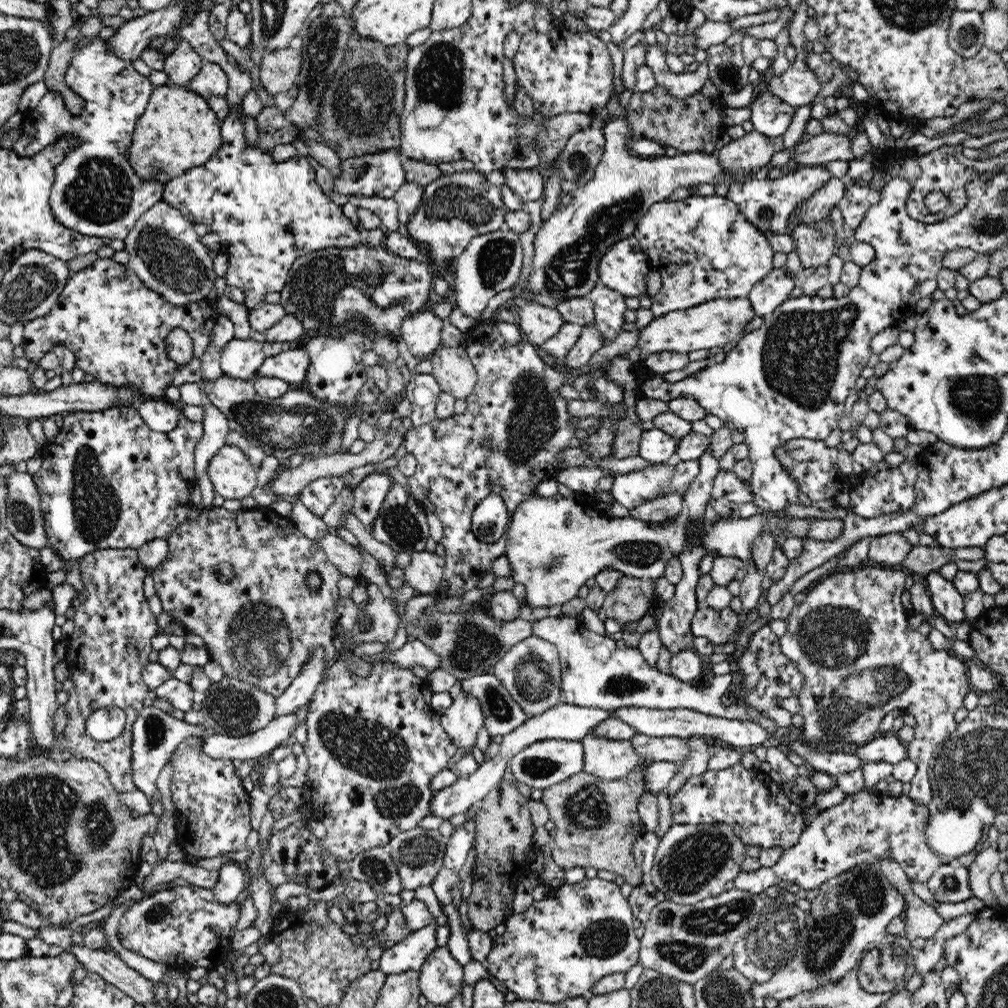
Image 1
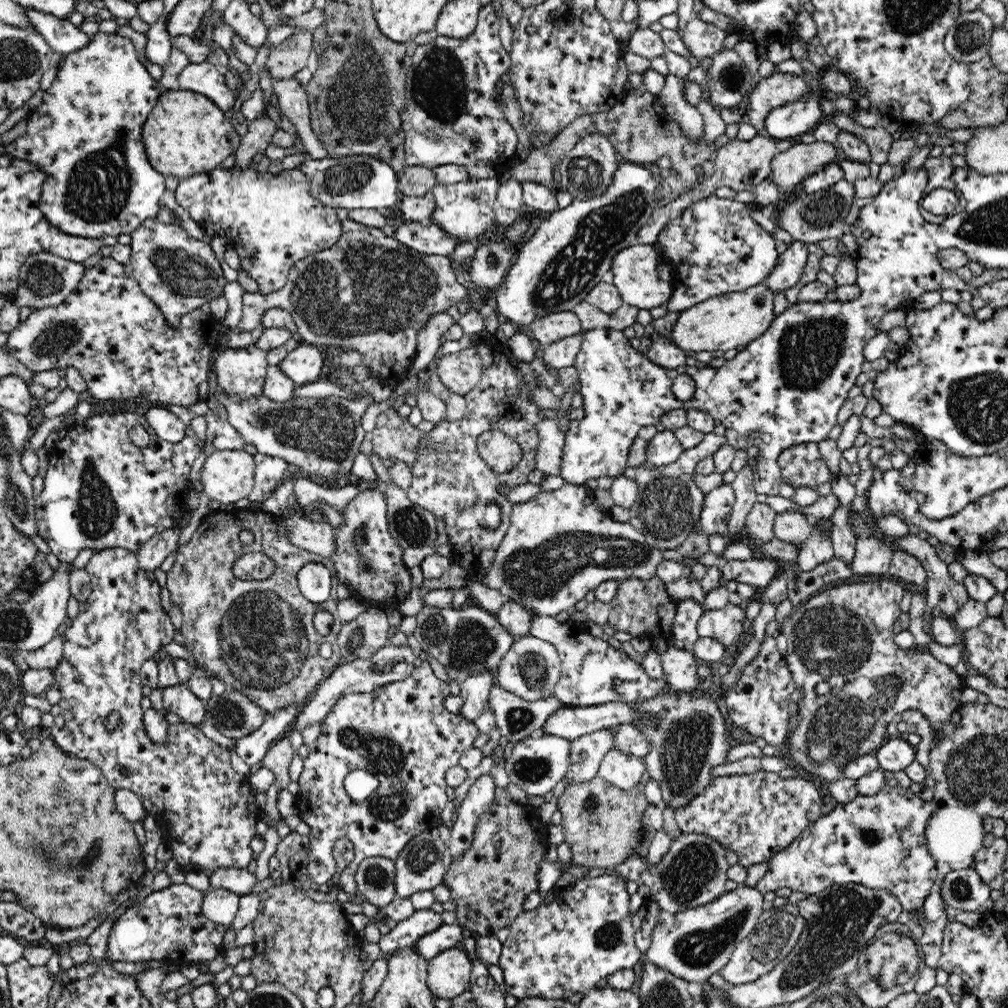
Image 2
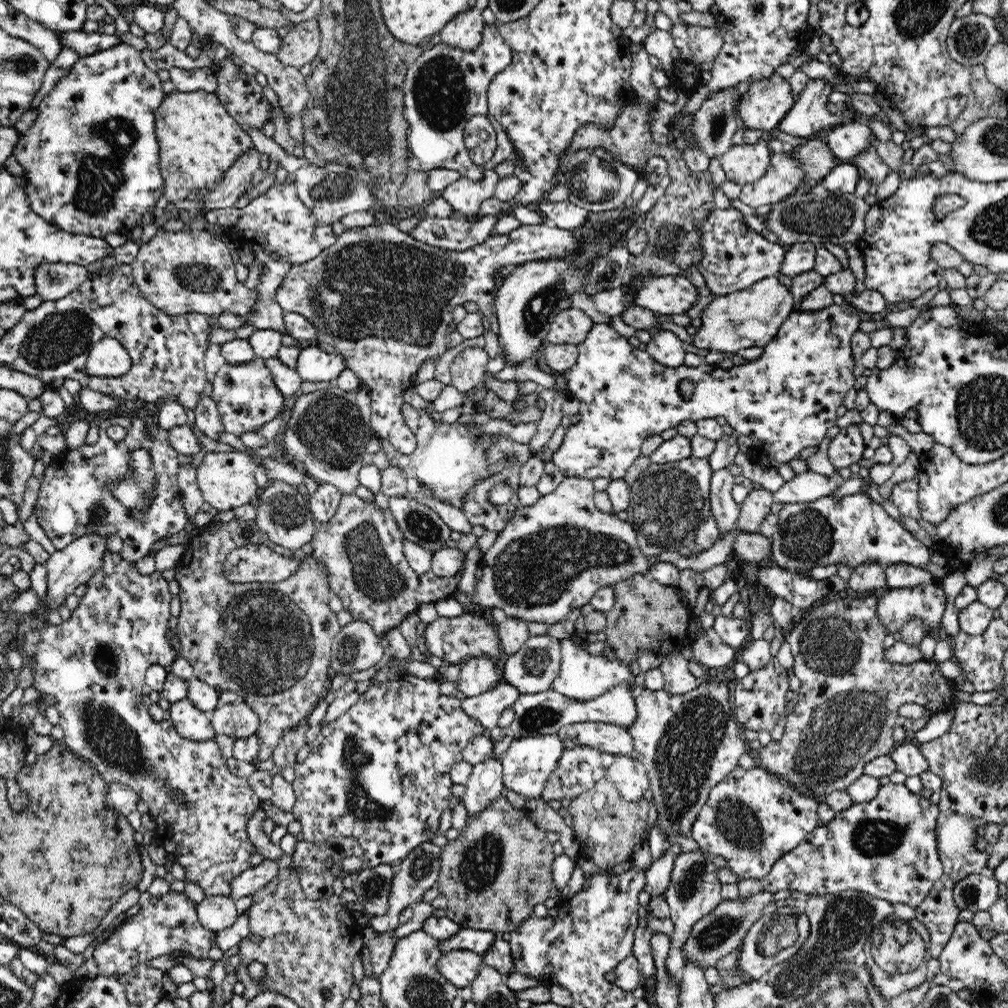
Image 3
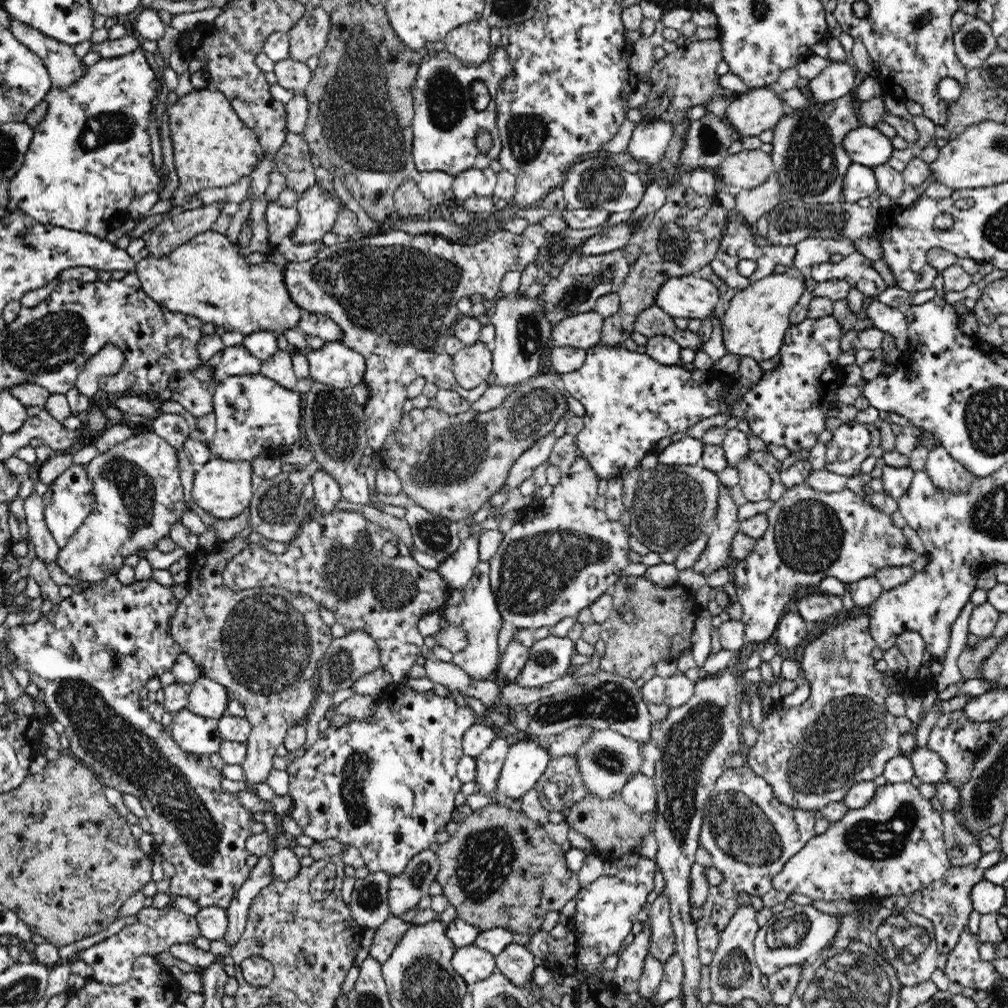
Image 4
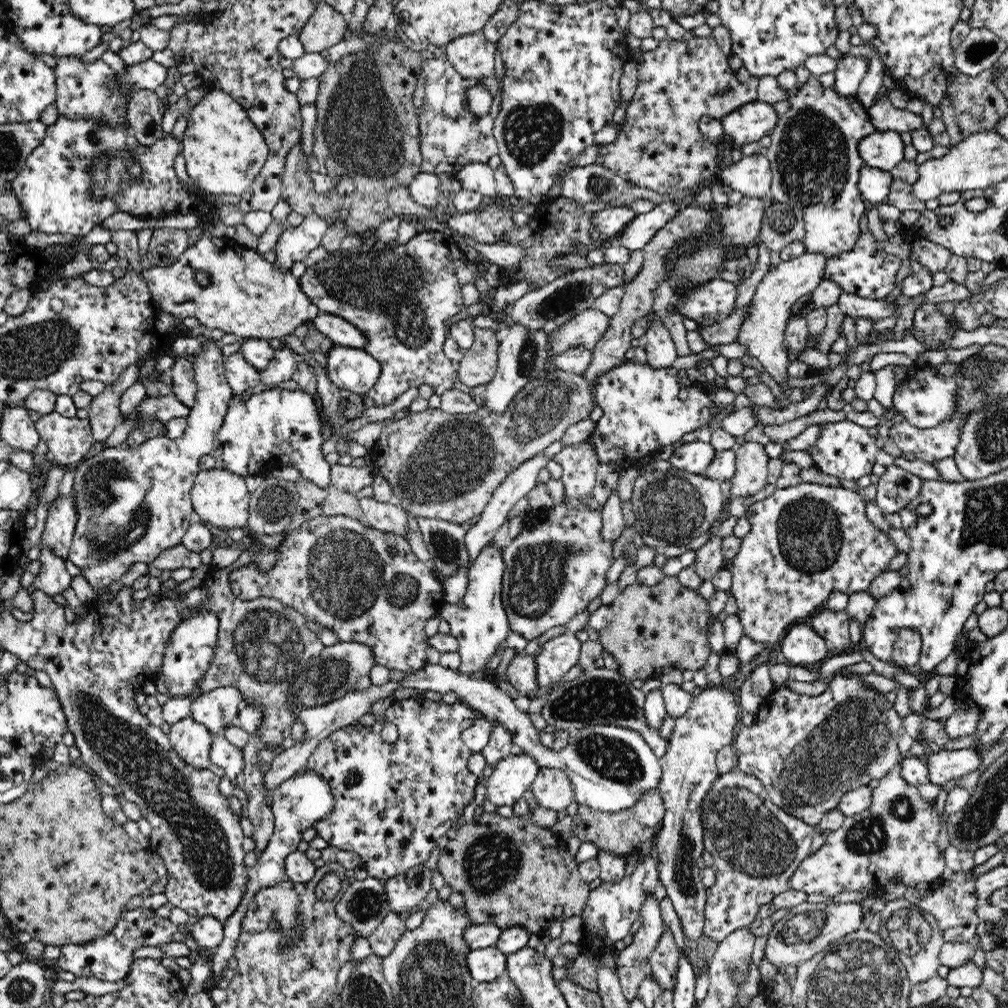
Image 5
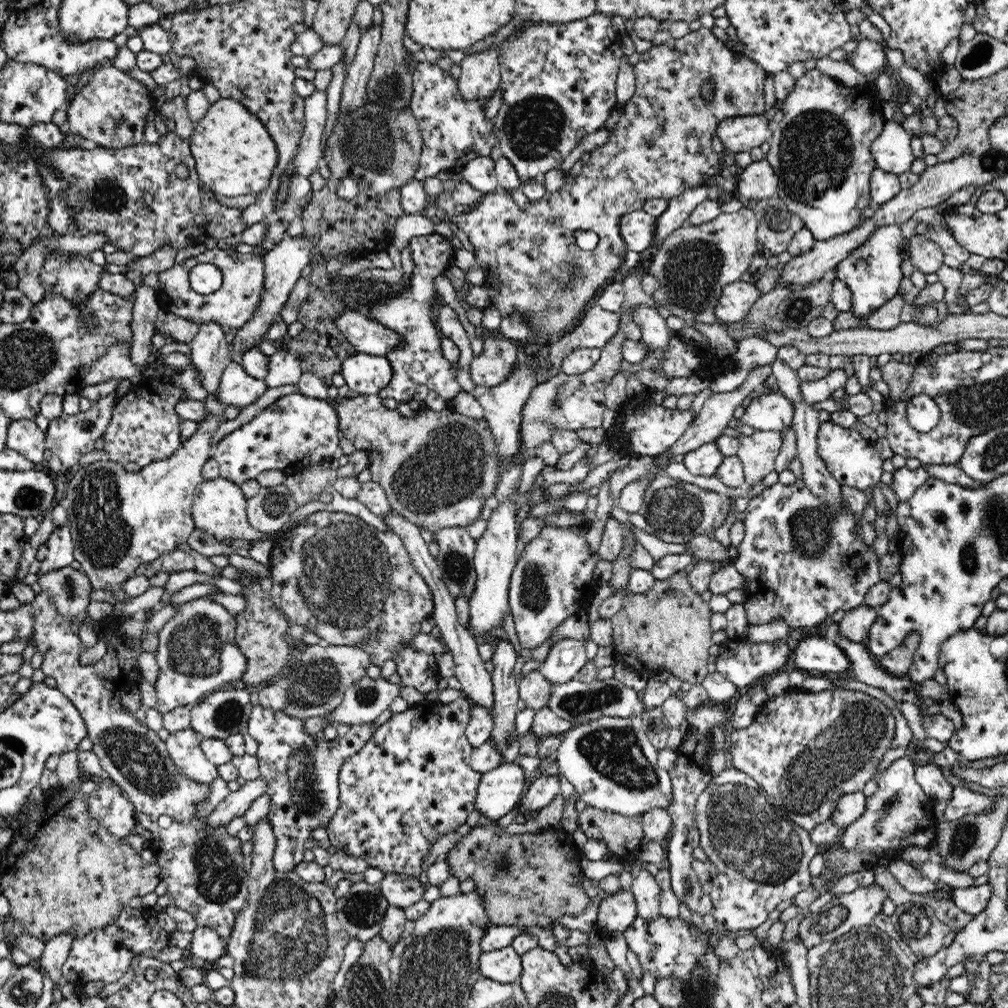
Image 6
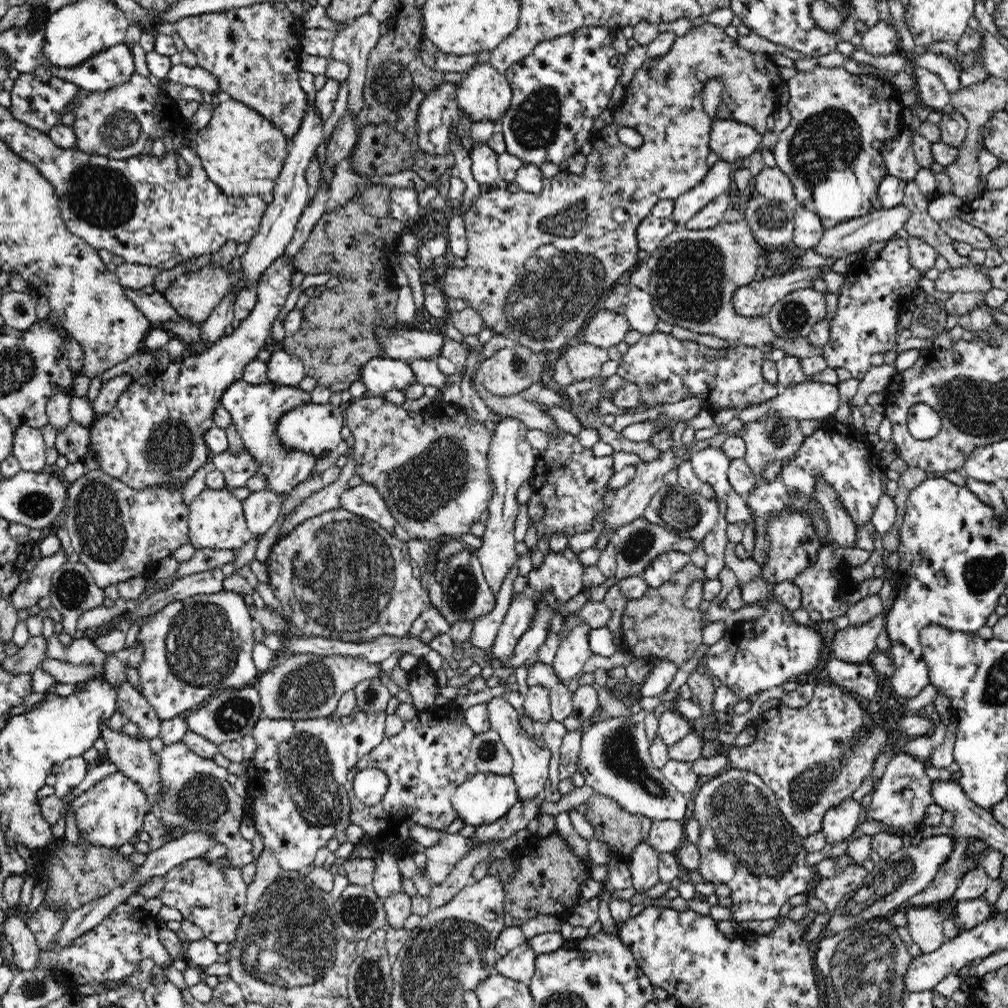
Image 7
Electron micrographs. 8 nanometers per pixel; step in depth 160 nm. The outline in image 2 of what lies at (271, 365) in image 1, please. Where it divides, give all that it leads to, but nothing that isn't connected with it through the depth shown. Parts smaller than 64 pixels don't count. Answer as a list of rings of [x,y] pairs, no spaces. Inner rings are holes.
[[[299,344],[277,365],[297,386],[315,383],[325,376],[327,360],[314,345]]]

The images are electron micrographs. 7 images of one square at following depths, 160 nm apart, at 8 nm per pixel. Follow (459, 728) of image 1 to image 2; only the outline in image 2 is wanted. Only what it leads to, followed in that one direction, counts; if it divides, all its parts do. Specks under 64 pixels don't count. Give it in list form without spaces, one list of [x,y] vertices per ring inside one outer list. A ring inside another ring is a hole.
[[[492,671],[481,672],[463,680],[459,686],[462,708],[456,712],[456,715],[460,715],[464,721],[476,722],[477,716],[487,705],[492,682],[495,682]]]

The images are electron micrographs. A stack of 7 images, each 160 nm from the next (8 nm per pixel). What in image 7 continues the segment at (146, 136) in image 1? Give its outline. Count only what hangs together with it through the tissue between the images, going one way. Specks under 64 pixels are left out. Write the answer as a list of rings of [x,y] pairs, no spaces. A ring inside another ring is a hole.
[[[224,97],[216,106],[212,119],[198,130],[194,142],[210,181],[226,196],[243,197],[273,192],[290,140],[277,126],[243,102]]]

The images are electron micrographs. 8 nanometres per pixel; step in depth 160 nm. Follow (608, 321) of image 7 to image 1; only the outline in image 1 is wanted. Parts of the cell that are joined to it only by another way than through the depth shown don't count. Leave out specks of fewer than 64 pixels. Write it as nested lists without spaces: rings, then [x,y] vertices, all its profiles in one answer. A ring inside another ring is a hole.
[[[530,300],[517,306],[516,324],[524,340],[534,346],[541,346],[559,332],[565,321],[554,307],[544,306]]]

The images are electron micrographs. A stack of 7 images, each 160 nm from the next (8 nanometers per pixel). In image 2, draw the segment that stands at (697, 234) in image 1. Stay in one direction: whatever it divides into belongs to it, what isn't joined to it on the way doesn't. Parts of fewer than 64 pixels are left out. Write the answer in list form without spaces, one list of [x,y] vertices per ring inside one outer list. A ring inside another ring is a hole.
[[[712,194],[708,198],[692,203],[692,206],[686,207],[682,214],[666,222],[662,232],[656,236],[653,246],[661,256],[661,263],[668,265],[672,274],[670,298],[664,302],[668,313],[682,312],[709,298],[742,292],[765,282],[774,270],[779,254],[774,247],[774,237],[752,219],[751,212],[746,203],[719,198]]]

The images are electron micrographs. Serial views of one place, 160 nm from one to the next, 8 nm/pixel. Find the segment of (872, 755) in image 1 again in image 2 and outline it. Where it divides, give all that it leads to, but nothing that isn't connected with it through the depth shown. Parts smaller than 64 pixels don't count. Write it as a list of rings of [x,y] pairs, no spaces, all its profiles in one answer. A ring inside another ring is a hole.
[[[888,737],[873,754],[878,761],[879,768],[895,773],[903,771],[915,759],[916,748],[902,737]]]

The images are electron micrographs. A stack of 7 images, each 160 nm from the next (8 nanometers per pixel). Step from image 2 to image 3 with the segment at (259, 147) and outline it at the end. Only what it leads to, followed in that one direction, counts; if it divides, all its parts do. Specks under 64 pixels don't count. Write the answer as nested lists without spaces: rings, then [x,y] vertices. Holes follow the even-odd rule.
[[[248,148],[244,154],[240,154],[234,164],[224,172],[223,181],[213,186],[213,191],[205,202],[205,210],[226,208],[235,204],[252,180],[252,174],[258,170],[261,154],[256,148]]]

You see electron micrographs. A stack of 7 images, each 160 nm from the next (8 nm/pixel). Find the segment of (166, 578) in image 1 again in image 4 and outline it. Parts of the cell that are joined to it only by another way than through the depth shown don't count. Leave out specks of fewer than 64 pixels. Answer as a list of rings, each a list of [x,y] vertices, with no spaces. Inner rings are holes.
[[[252,531],[246,537],[242,537],[238,532],[226,541],[220,540],[206,549],[199,547],[188,554],[188,593],[179,602],[171,618],[169,632],[180,645],[182,652],[188,653],[197,668],[202,670],[199,674],[226,687],[228,698],[237,700],[245,708],[245,717],[252,724],[252,730],[247,738],[247,753],[241,765],[245,781],[249,784],[260,784],[267,780],[273,769],[272,759],[276,756],[278,746],[283,744],[288,729],[308,718],[312,702],[319,693],[317,668],[335,636],[331,626],[324,623],[320,615],[322,606],[308,595],[294,595],[276,586],[232,590],[223,583],[224,566],[250,543],[261,544],[270,552],[282,552],[282,544]]]

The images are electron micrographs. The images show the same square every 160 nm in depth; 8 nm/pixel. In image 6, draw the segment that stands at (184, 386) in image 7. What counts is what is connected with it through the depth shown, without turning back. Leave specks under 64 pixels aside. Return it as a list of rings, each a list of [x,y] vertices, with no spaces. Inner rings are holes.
[[[286,234],[280,242],[275,243],[263,256],[265,264],[265,281],[264,290],[261,296],[258,310],[252,315],[252,322],[248,322],[242,330],[235,332],[236,340],[234,344],[230,346],[230,360],[238,360],[244,355],[250,348],[259,347],[261,338],[264,334],[268,333],[272,324],[280,319],[281,311],[285,306],[286,300],[296,280],[300,278],[302,274],[302,268],[308,266],[311,259],[311,250],[313,249],[313,240],[309,239],[309,236],[302,234],[301,236],[291,236]],[[144,378],[139,385],[116,402],[109,425],[105,428],[103,439],[108,459],[120,463],[125,470],[140,470],[151,461],[169,458],[182,444],[180,422],[174,405],[185,400],[185,392],[175,388],[170,382],[157,378]]]

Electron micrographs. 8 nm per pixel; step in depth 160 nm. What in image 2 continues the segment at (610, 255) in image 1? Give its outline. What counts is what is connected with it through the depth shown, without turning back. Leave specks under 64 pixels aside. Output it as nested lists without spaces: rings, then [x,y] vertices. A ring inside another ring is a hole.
[[[635,243],[624,250],[620,250],[612,258],[610,270],[613,274],[613,285],[619,290],[624,303],[630,306],[637,306],[650,311],[651,308],[658,308],[670,298],[670,282],[664,282],[656,273],[659,265],[658,255],[653,244]]]

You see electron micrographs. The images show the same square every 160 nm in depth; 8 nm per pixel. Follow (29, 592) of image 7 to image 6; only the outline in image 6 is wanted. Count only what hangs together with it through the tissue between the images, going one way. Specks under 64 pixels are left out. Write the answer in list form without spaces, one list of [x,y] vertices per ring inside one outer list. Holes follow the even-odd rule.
[[[69,521],[63,525],[55,526],[52,534],[48,536],[48,540],[44,544],[46,545],[47,554],[41,562],[38,575],[44,574],[48,570],[70,566],[75,560],[73,557],[74,543],[71,537]]]

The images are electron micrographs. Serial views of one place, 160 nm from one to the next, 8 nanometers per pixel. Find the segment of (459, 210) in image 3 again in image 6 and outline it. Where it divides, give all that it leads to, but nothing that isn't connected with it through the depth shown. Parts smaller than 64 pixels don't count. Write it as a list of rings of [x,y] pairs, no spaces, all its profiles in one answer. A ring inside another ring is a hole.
[[[478,157],[468,161],[460,171],[462,180],[470,183],[483,194],[494,192],[498,188],[495,175],[495,162],[491,157]]]

